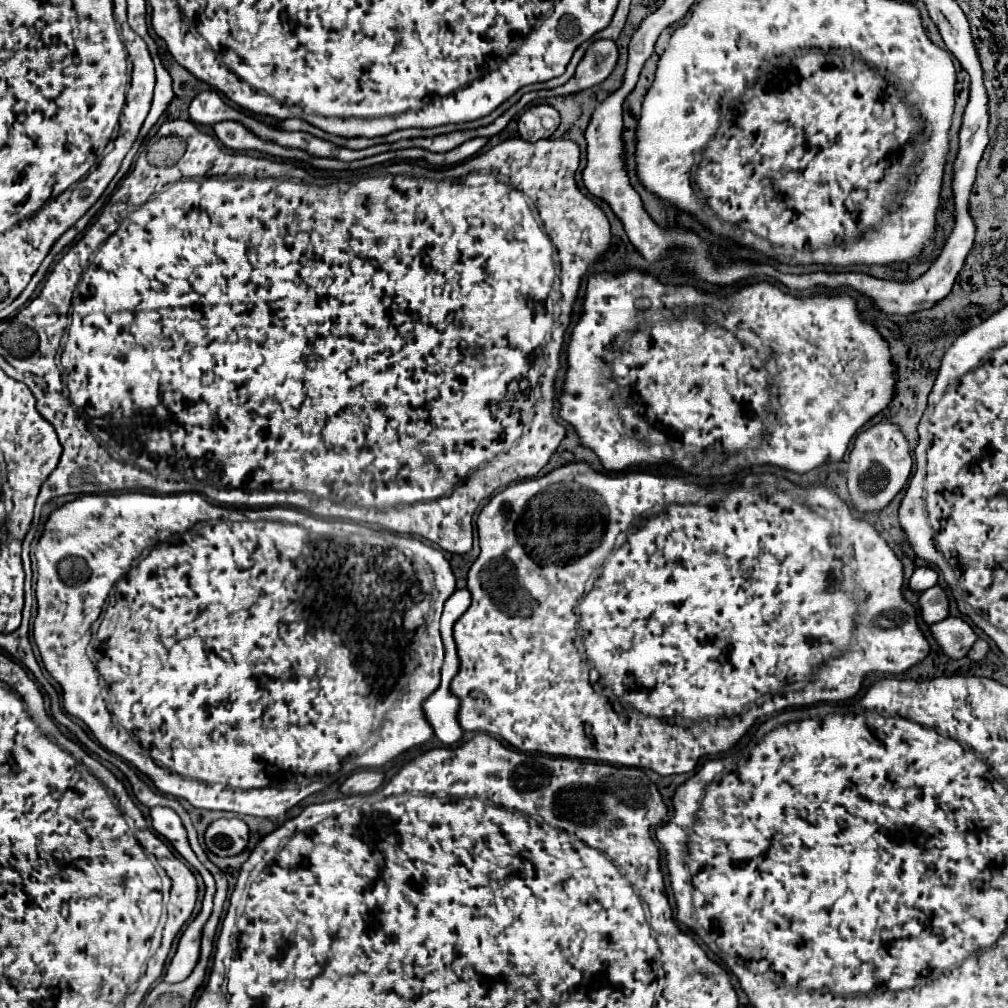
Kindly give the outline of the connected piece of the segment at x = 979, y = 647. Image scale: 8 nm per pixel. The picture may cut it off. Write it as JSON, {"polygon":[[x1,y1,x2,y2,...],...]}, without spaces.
{"polygon":[[977,640,977,642,975,642,975,646,969,650,967,658,971,658,971,660,981,660,981,658,987,654,987,650,989,650,987,640]]}

